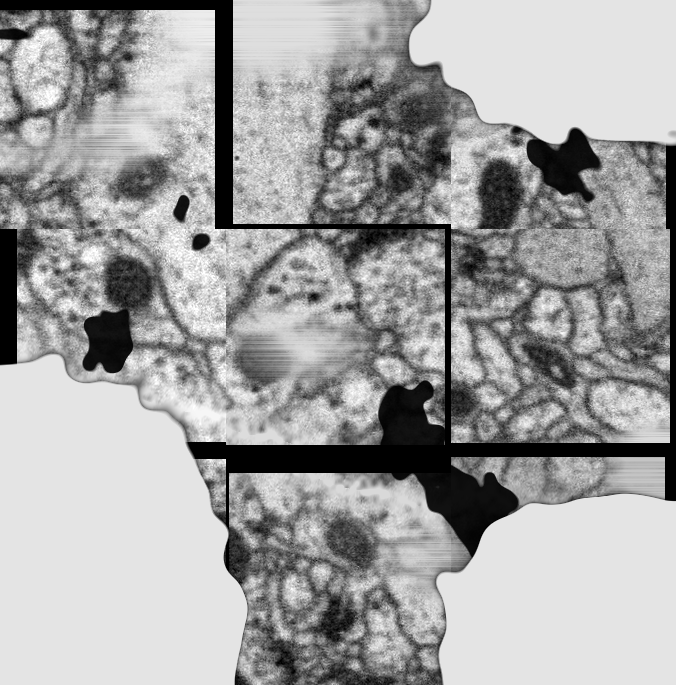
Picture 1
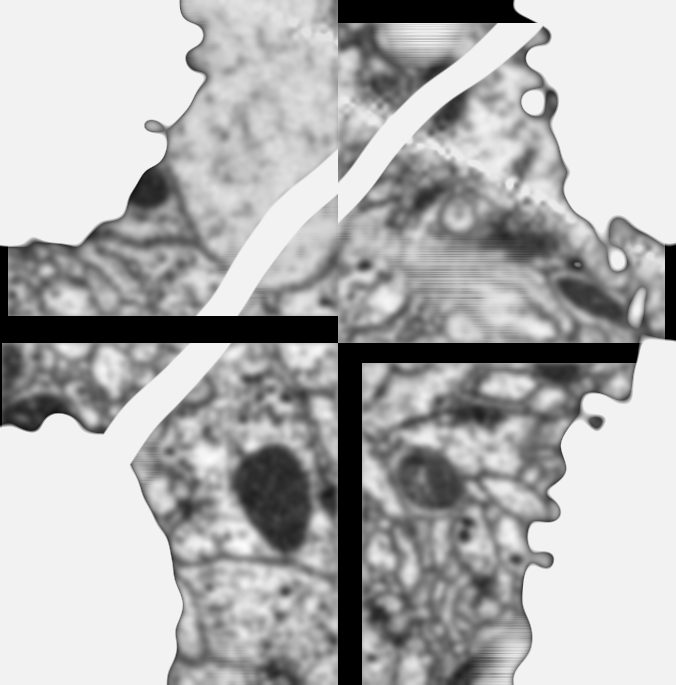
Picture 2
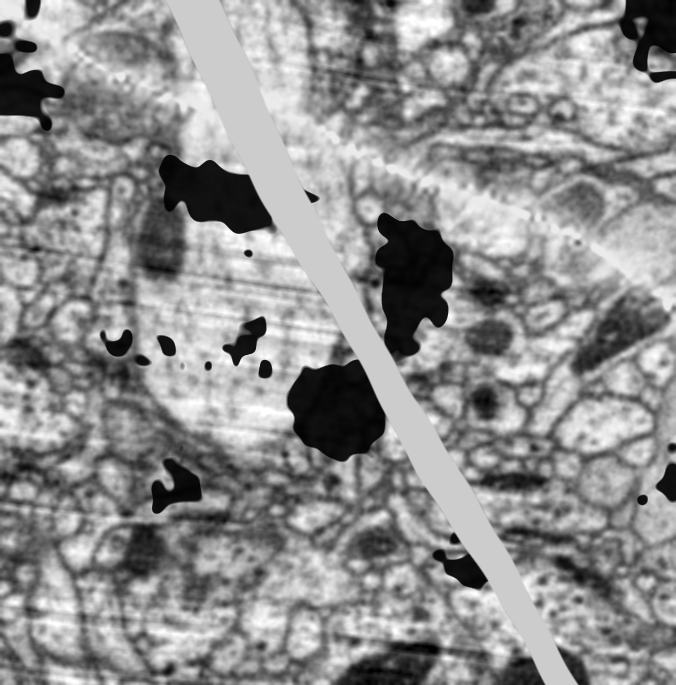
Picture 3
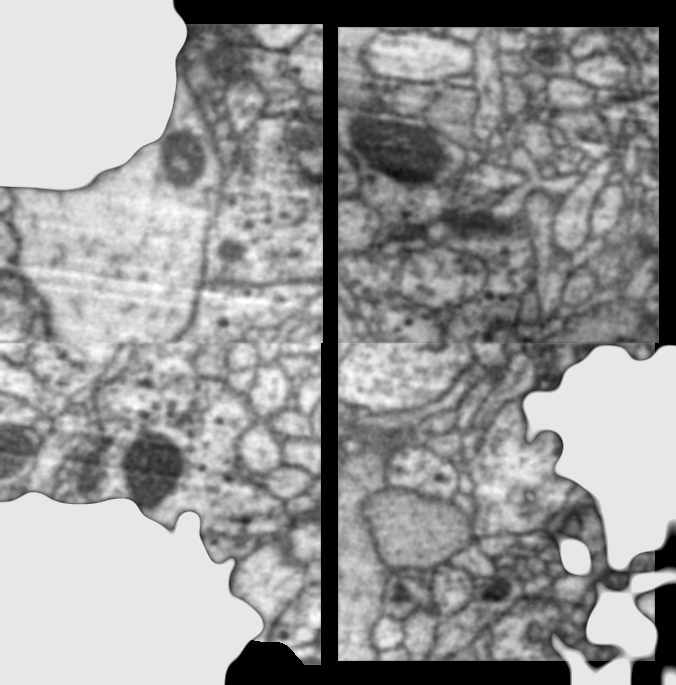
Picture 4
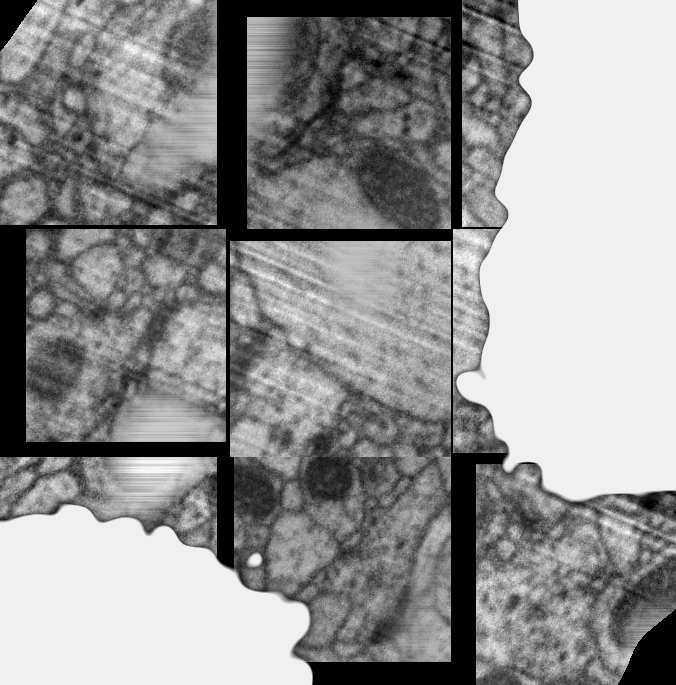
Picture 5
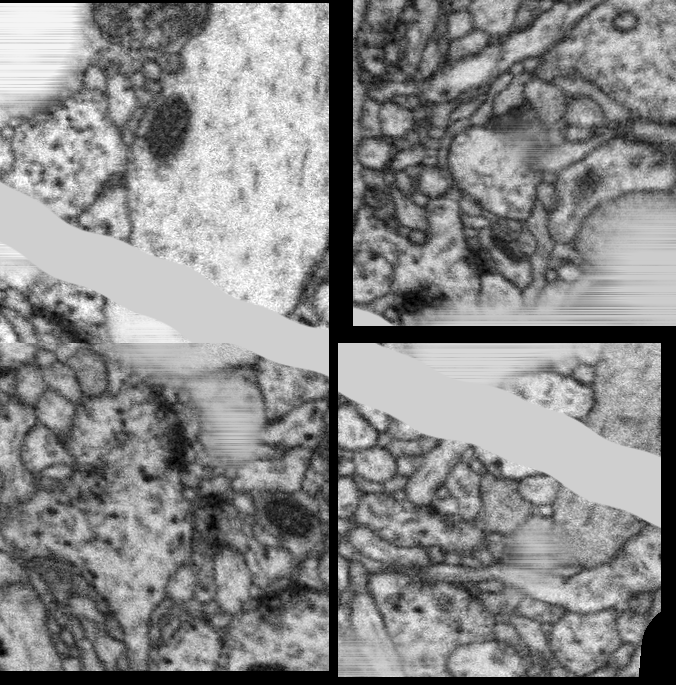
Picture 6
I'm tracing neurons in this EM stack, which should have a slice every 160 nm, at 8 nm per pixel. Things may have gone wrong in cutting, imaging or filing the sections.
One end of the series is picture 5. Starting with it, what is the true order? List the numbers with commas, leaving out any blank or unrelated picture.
5, 3, 6, 4, 2, 1

